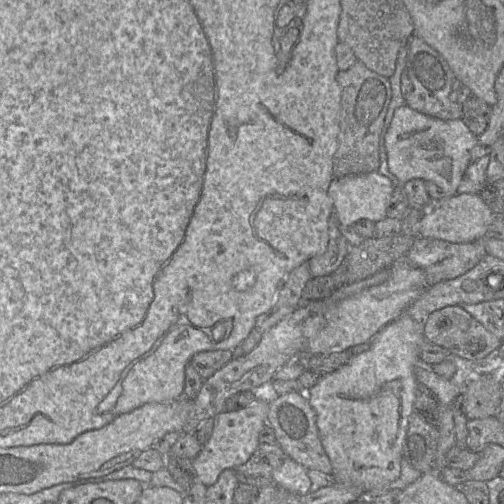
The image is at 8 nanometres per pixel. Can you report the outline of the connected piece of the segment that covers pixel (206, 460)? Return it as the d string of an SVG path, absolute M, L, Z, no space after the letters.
M256 400L238 411L223 412L214 418L213 432L209 441L192 460L197 481L207 487L214 485L225 469L235 469L245 464L260 445L259 434L267 423L269 403Z

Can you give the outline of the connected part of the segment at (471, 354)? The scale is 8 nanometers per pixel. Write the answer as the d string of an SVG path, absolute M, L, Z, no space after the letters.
M447 306L434 311L423 326L423 334L426 340L449 350L451 355L469 361L494 355L503 343L461 306Z

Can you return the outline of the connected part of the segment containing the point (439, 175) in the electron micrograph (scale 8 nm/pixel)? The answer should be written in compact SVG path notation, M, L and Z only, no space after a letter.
M407 104L398 107L385 134L385 147L388 167L401 182L405 183L413 178L436 183L445 193L452 197L457 193L458 186L464 173L471 163L470 152L477 144L478 136L474 135L462 119L443 120L421 113Z

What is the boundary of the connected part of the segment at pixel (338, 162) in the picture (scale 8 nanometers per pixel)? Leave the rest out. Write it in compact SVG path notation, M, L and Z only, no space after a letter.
M357 60L347 70L337 73L341 88L341 120L339 146L333 157L334 178L377 171L380 166L379 139L392 96L389 78Z

